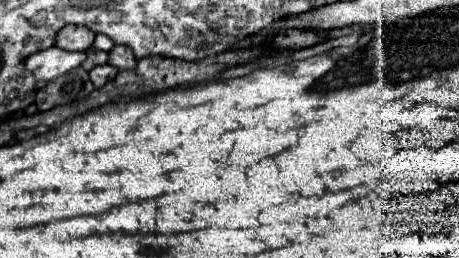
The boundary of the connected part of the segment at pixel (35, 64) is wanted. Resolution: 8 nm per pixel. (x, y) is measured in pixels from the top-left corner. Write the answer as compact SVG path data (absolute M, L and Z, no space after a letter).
M53 46L53 48L47 48L43 52L29 56L27 70L33 72L33 76L39 82L49 82L49 80L55 80L55 78L63 76L65 72L81 66L85 58L87 58L85 52L67 52L63 48Z

